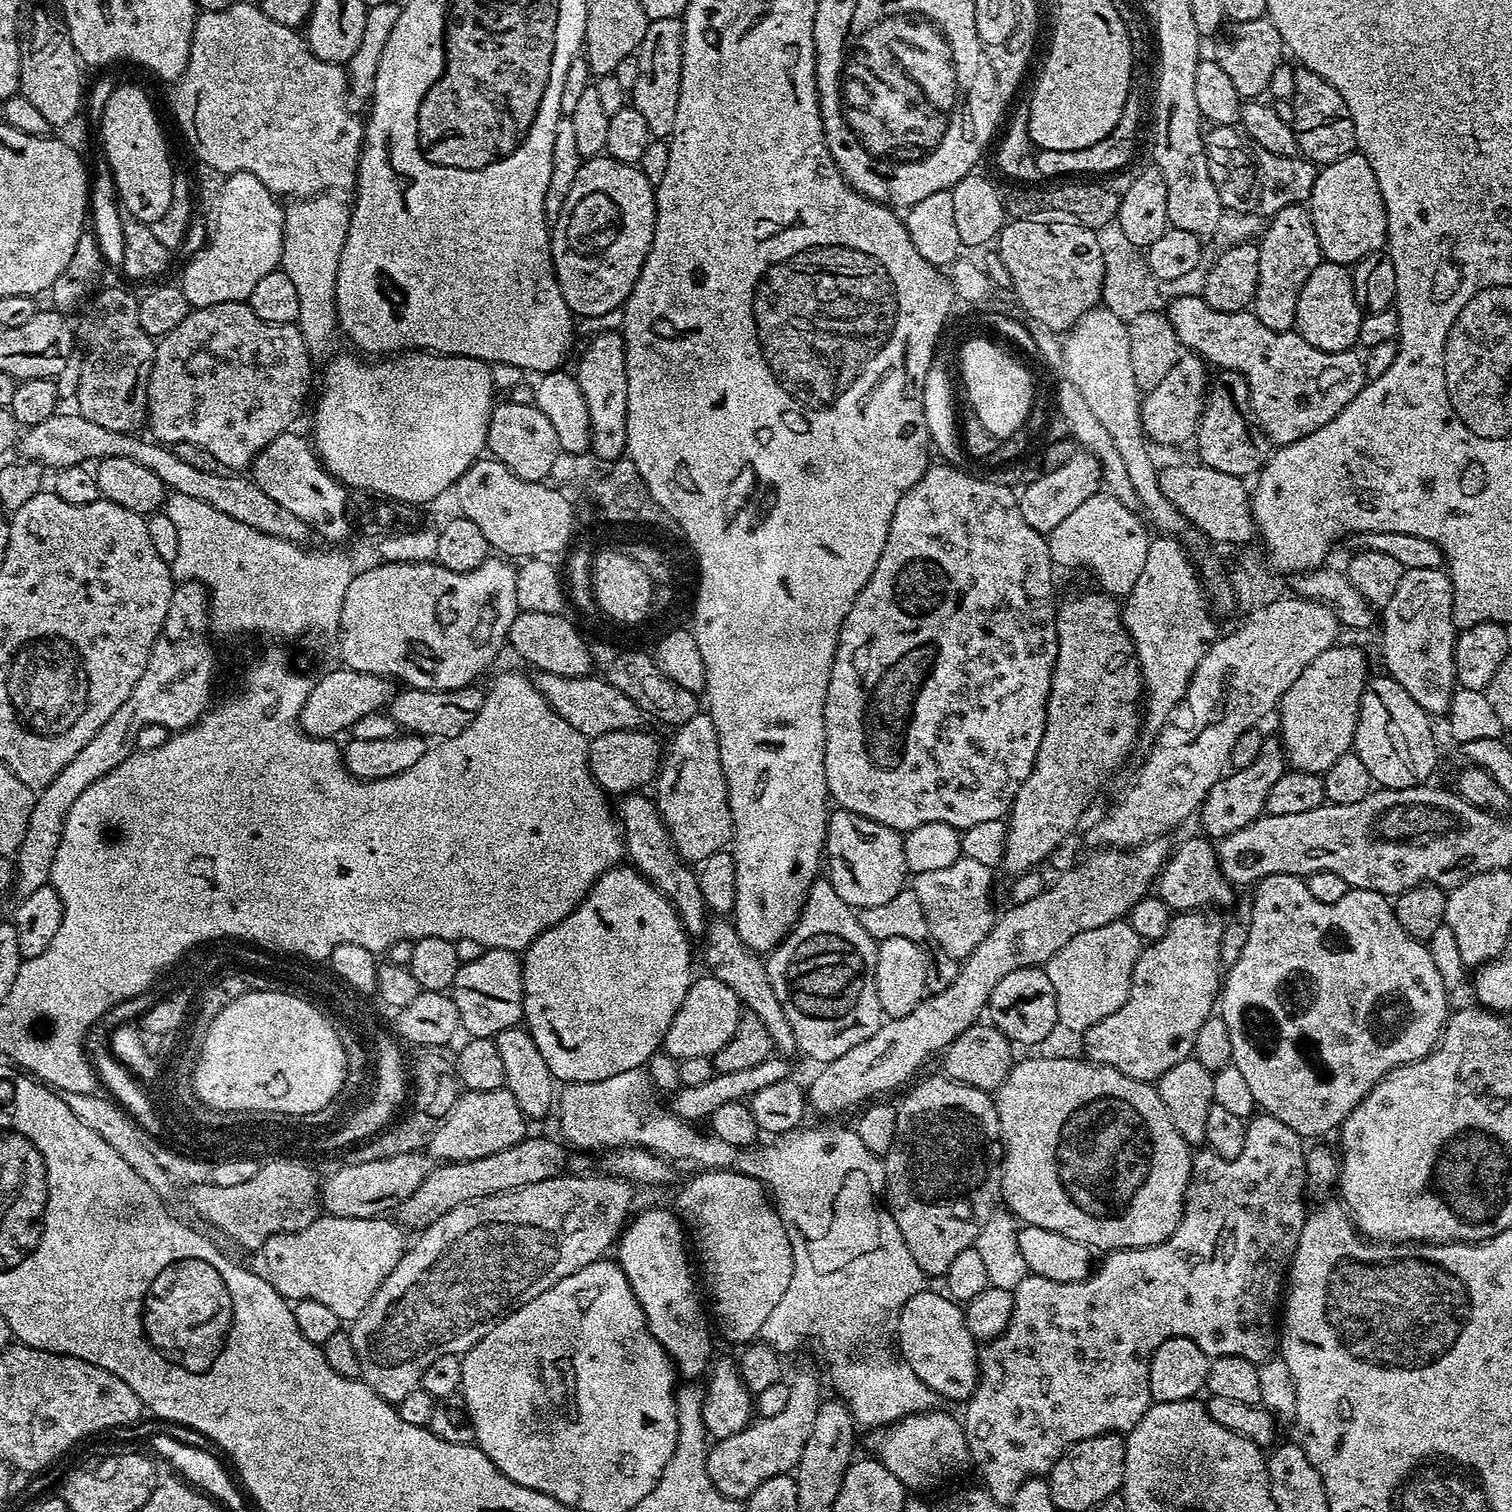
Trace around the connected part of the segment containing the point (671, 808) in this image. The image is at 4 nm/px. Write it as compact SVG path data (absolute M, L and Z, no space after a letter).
M704 710L697 712L694 718L690 718L690 722L679 725L673 732L676 733L672 736L672 745L669 748L667 745L662 756L660 771L656 773L654 799L677 855L685 862L699 862L710 858L710 854L725 851L732 838L730 802L718 754L718 736L714 730L714 722Z

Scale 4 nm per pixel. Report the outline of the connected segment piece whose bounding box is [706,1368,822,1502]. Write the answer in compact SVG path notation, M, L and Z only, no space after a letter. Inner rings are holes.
M804 1368L801 1372L793 1374L790 1387L792 1389L790 1402L786 1402L786 1407L778 1414L774 1414L774 1418L753 1419L748 1427L738 1430L738 1434L730 1434L730 1438L715 1441L709 1447L706 1470L710 1474L710 1482L714 1482L714 1486L722 1494L741 1502L747 1501L748 1496L754 1494L754 1490L758 1490L762 1482L766 1482L766 1478L791 1473L798 1458L802 1458L802 1446L806 1446L806 1438L810 1438L810 1430L814 1430L814 1418L818 1418L818 1410L822 1403L820 1380L810 1369Z

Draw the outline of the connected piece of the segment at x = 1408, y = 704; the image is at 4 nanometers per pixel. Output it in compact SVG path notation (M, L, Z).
M1381 674L1369 679L1364 686L1364 693L1360 695L1360 713L1352 746L1379 787L1419 788L1431 781L1428 779L1436 768L1436 736L1432 733L1431 722L1433 723L1429 713L1424 712L1422 706L1418 706L1418 702L1414 702L1414 698L1410 698L1410 694L1402 690L1402 686L1398 686L1393 676Z

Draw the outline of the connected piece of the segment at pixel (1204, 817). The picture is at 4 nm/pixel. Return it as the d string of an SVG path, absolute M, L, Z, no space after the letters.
M1265 735L1262 750L1258 750L1258 758L1254 758L1250 766L1229 771L1226 778L1220 779L1212 787L1210 794L1206 794L1198 813L1198 821L1205 828L1203 831L1212 838L1229 836L1234 834L1234 830L1242 830L1242 826L1250 826L1250 822L1265 815L1264 807L1266 800L1270 798L1270 790L1274 790L1278 778L1284 776L1288 767L1288 757L1284 755L1279 735Z

